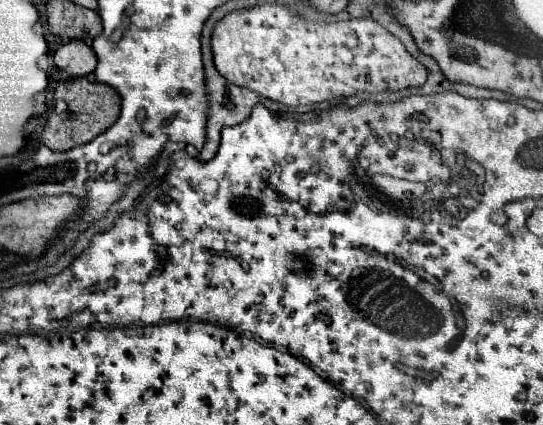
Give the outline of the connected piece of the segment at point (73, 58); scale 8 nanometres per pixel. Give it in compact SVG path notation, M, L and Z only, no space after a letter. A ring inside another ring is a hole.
M68 41L54 53L54 63L70 77L88 77L94 73L98 59L84 41Z

